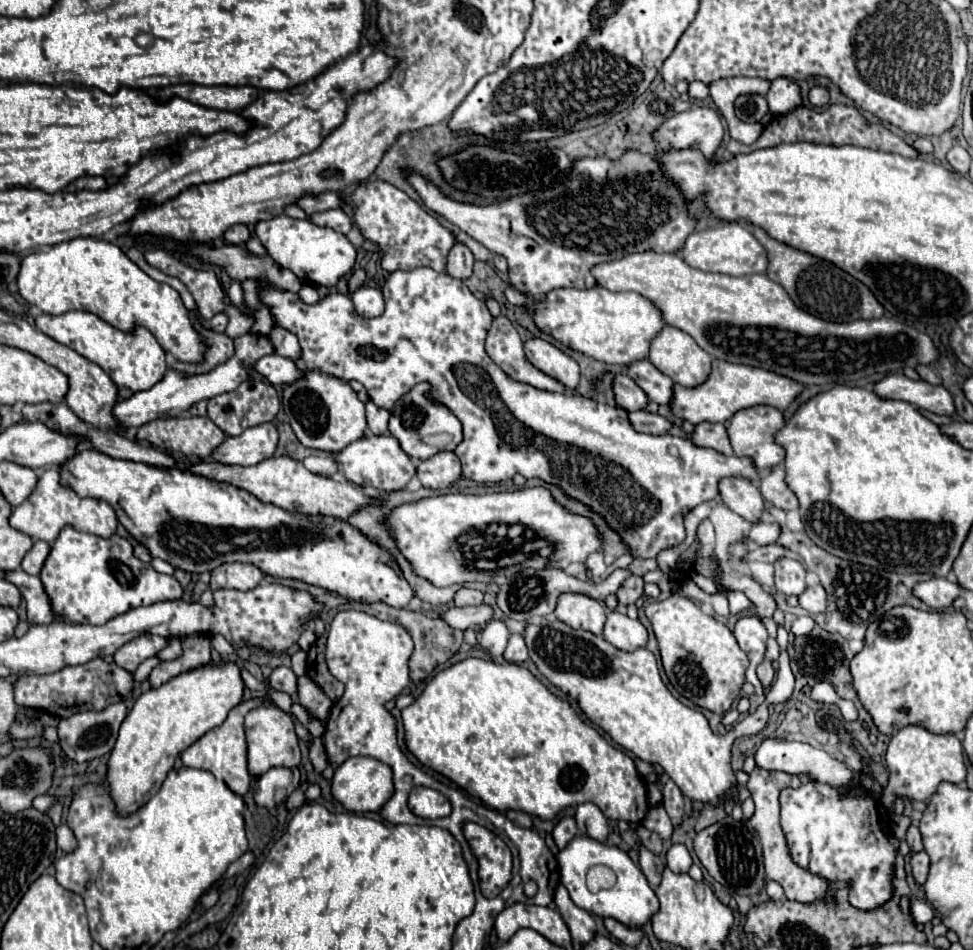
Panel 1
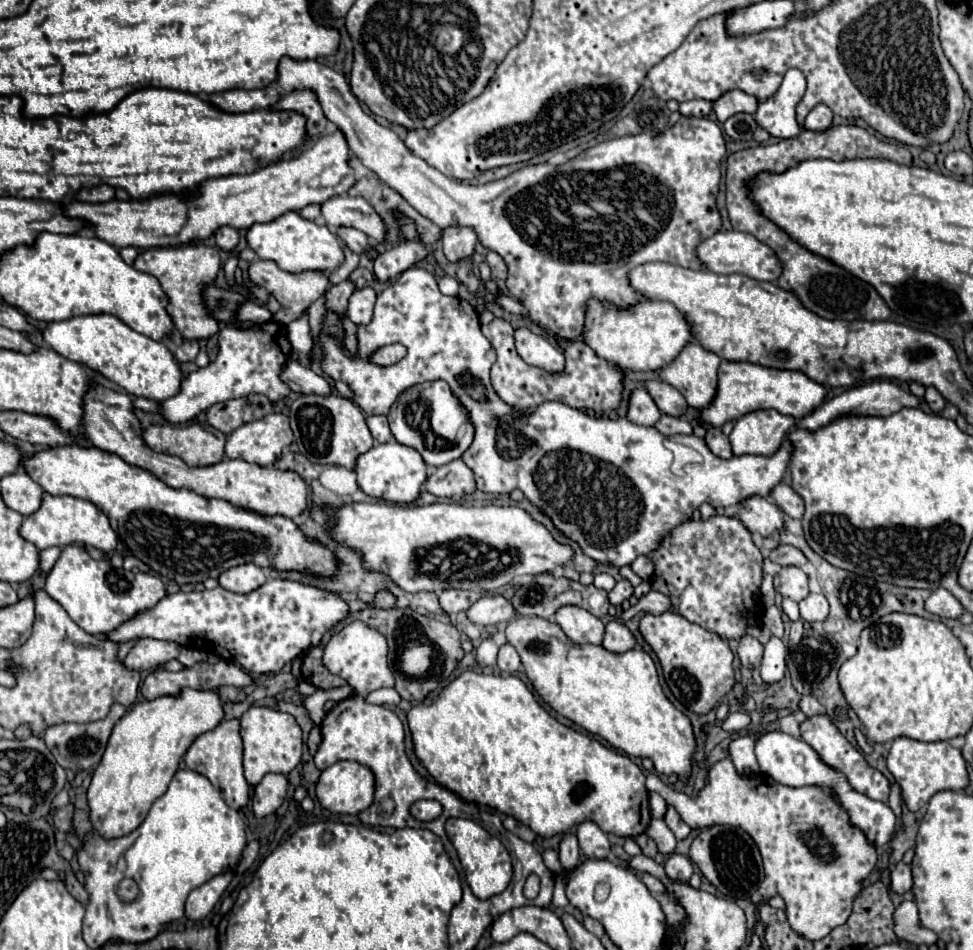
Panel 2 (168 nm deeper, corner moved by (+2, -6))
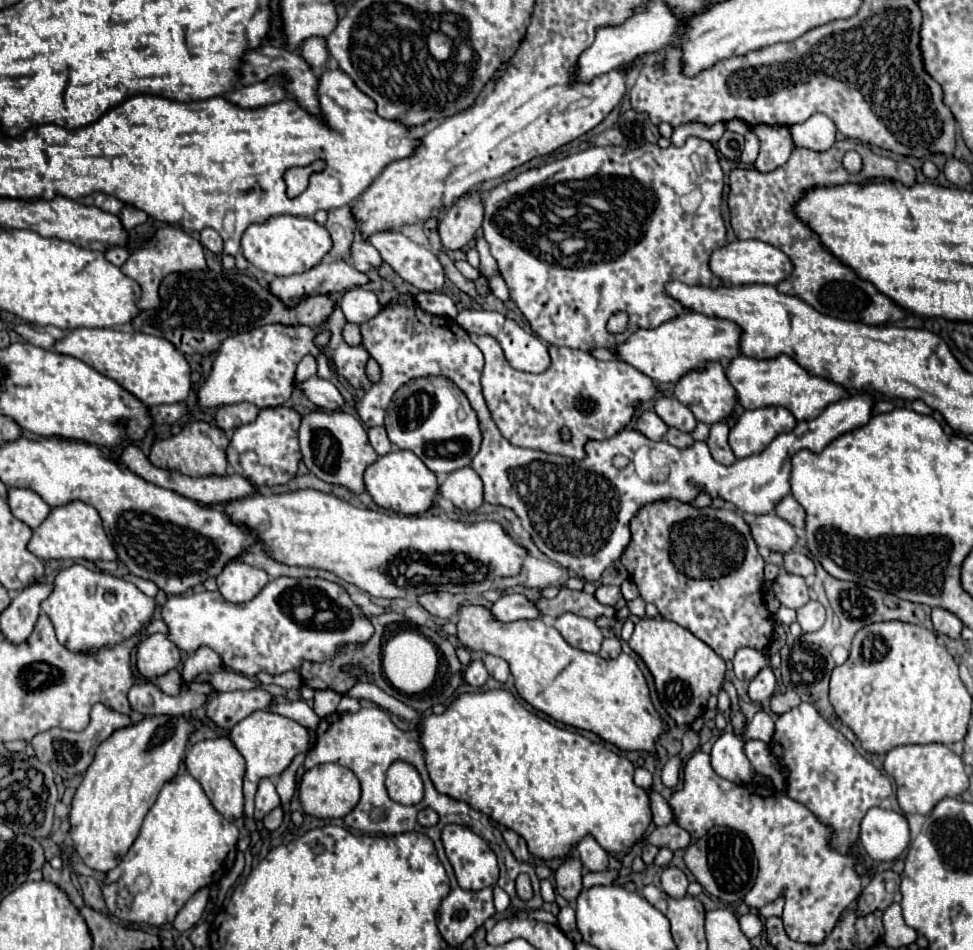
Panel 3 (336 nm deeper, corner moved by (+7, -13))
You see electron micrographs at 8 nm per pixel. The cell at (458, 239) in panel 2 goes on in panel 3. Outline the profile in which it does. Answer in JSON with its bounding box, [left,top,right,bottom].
[439,193,483,251]

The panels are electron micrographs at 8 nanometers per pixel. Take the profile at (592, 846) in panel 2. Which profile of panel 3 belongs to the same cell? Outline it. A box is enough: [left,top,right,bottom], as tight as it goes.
[577,835,607,871]

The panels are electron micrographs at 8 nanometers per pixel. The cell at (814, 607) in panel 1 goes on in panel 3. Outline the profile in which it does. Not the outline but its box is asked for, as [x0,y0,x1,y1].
[797,601,825,633]

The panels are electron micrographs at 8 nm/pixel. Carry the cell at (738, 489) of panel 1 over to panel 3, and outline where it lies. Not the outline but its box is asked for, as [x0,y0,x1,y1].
[749,511,797,553]

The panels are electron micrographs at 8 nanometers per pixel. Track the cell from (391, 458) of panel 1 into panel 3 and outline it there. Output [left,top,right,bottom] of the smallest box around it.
[365,449,437,515]

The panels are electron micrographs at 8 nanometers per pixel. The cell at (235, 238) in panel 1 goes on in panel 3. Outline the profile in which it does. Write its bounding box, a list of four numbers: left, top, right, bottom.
[201,229,223,253]

